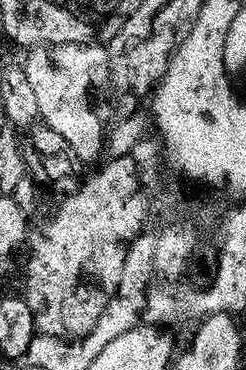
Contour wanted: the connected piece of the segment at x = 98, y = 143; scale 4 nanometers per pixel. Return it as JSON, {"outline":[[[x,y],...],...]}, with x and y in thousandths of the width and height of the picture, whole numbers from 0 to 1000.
{"outline":[[[207,119],[142,130],[110,151],[98,181],[146,254],[167,332],[228,351],[321,435],[390,430],[423,411],[423,357],[415,368],[415,314],[382,295],[382,246],[443,219],[443,138],[415,119]]]}

